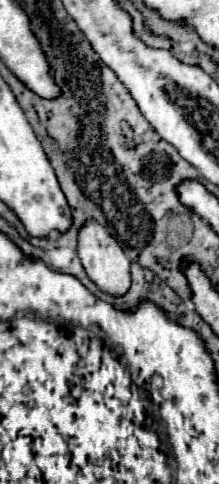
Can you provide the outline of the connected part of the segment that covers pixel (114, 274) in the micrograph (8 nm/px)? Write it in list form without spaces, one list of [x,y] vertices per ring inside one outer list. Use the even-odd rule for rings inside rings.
[[[85,220],[85,224],[77,232],[77,256],[81,258],[81,264],[87,272],[87,276],[105,292],[113,296],[121,296],[129,290],[131,286],[131,276],[129,276],[129,264],[131,260],[125,256],[123,248],[97,224],[97,220]]]

